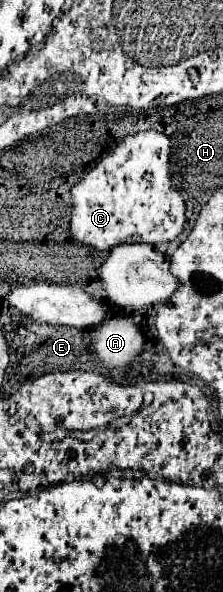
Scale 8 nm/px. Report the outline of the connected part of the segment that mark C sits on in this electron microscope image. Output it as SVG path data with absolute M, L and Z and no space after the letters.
M151 129L125 137L71 189L71 235L101 251L121 243L173 241L185 225L185 203L171 183L169 153L171 141L165 133Z

